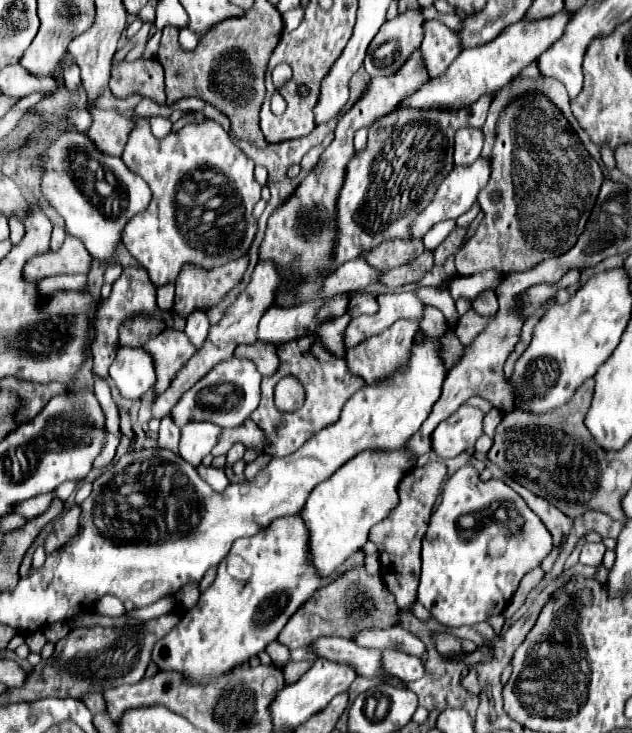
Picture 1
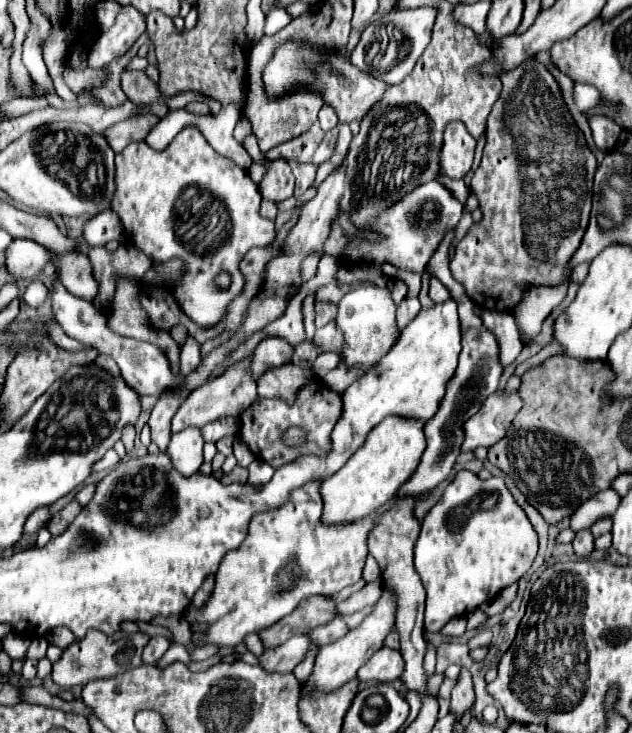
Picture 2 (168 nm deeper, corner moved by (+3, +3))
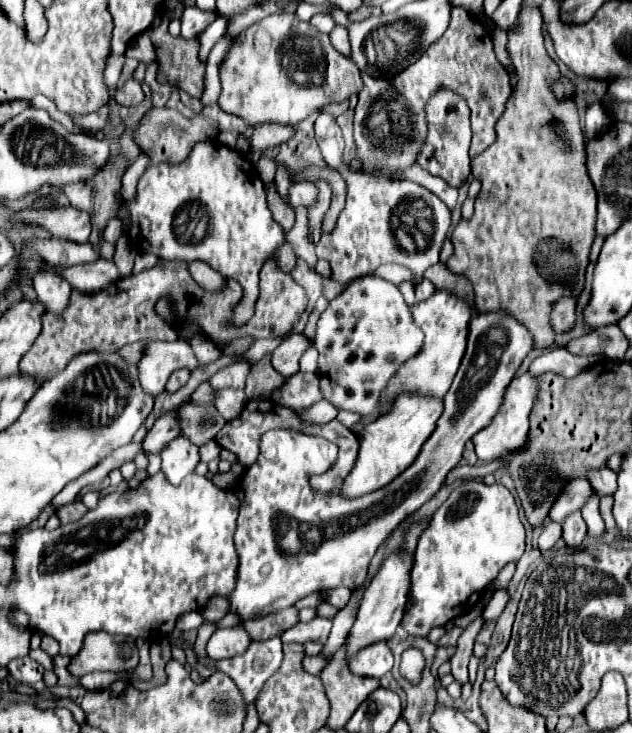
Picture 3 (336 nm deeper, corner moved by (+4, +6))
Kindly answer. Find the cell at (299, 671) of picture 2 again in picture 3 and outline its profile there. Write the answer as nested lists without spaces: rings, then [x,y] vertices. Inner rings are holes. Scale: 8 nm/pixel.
[[[319,654],[319,656],[305,656],[305,660],[303,660],[303,668],[309,674],[315,674],[315,676],[319,676],[325,666],[327,666],[327,656],[323,656],[323,654]]]

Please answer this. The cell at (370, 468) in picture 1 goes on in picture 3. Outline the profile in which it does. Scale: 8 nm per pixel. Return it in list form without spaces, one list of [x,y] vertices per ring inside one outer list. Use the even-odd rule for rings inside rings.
[[[403,392],[401,396],[397,396],[393,402],[393,410],[389,414],[365,426],[363,430],[365,434],[361,434],[359,438],[361,448],[359,448],[357,462],[351,474],[345,478],[341,494],[343,496],[365,496],[369,492],[375,492],[387,486],[391,480],[395,480],[417,458],[421,446],[435,430],[435,424],[441,414],[443,414],[441,398],[423,396],[417,392]]]

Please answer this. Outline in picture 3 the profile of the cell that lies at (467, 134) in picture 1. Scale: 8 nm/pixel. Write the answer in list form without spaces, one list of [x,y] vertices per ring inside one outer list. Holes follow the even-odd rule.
[[[439,90],[427,100],[427,138],[423,150],[419,152],[419,166],[429,174],[443,178],[449,186],[459,188],[471,174],[469,168],[469,146],[471,146],[471,126],[469,126],[469,106],[457,92]]]

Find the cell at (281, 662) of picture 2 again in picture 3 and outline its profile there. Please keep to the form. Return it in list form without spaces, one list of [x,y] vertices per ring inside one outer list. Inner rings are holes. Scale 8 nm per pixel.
[[[205,620],[205,622],[201,624],[194,645],[194,651],[198,660],[203,666],[215,666],[217,670],[221,670],[221,672],[225,672],[227,676],[231,676],[231,680],[235,680],[239,692],[243,692],[243,702],[249,706],[249,704],[257,698],[257,694],[259,694],[259,690],[263,688],[265,680],[279,670],[281,660],[283,660],[283,644],[281,644],[281,640],[275,636],[275,638],[271,638],[271,640],[251,642],[251,646],[247,648],[247,652],[241,654],[241,656],[233,656],[233,658],[225,658],[225,660],[207,660],[207,655],[205,654],[206,639],[209,639],[214,632],[215,624],[213,622],[207,622],[207,620]]]

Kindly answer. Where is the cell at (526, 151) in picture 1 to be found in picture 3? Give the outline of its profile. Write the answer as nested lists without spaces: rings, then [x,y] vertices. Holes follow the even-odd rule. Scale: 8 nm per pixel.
[[[529,6],[529,8],[523,8],[523,12],[521,12],[521,28],[519,28],[519,30],[517,30],[517,32],[511,32],[511,34],[509,34],[509,44],[507,44],[507,50],[509,50],[509,56],[511,56],[511,60],[513,60],[513,66],[515,66],[515,70],[517,70],[517,76],[519,76],[519,84],[517,84],[517,88],[515,88],[515,92],[513,92],[513,94],[511,94],[511,98],[509,98],[509,102],[507,102],[507,110],[505,110],[505,112],[503,112],[503,116],[501,116],[501,118],[499,118],[499,122],[497,122],[497,126],[495,126],[495,130],[497,130],[497,142],[495,142],[495,144],[491,144],[491,146],[489,146],[489,148],[487,148],[487,150],[483,150],[483,152],[481,152],[481,154],[477,154],[477,156],[475,156],[475,158],[473,158],[473,160],[471,160],[471,172],[473,172],[473,176],[475,176],[475,178],[479,178],[479,180],[481,180],[481,192],[479,192],[479,196],[477,196],[477,200],[475,200],[475,214],[473,214],[473,218],[471,218],[471,220],[461,220],[461,222],[459,222],[459,224],[457,224],[457,228],[455,228],[455,230],[453,230],[453,234],[451,234],[451,242],[453,242],[453,248],[455,248],[455,250],[453,250],[453,256],[451,256],[451,258],[449,258],[449,260],[447,260],[447,262],[445,262],[445,266],[447,266],[447,270],[451,270],[451,272],[453,272],[453,274],[463,274],[463,276],[465,276],[465,278],[469,278],[469,280],[471,280],[471,284],[473,284],[473,290],[475,290],[475,306],[477,306],[477,310],[479,310],[479,312],[491,312],[491,310],[499,310],[499,308],[507,308],[507,310],[509,310],[509,312],[511,312],[511,314],[513,314],[513,316],[515,316],[515,318],[517,318],[517,320],[519,320],[519,322],[523,322],[523,324],[525,324],[525,326],[527,326],[527,330],[529,330],[529,332],[531,332],[531,334],[533,334],[533,338],[535,338],[535,348],[539,348],[539,350],[545,350],[545,348],[549,348],[549,346],[553,346],[553,342],[555,342],[555,332],[553,332],[553,328],[551,328],[551,304],[555,304],[555,300],[559,300],[559,298],[563,298],[563,296],[573,296],[573,298],[575,298],[575,300],[577,300],[577,296],[579,296],[579,294],[581,294],[581,290],[583,290],[583,284],[585,284],[585,270],[587,270],[587,264],[589,264],[589,250],[591,250],[591,244],[593,244],[593,240],[595,240],[595,216],[597,216],[597,192],[595,192],[595,188],[593,188],[593,182],[591,182],[591,180],[589,180],[589,174],[587,174],[587,168],[585,168],[585,160],[587,160],[587,156],[585,156],[585,146],[583,146],[583,144],[585,144],[585,142],[583,142],[583,134],[581,134],[581,124],[579,124],[579,114],[577,114],[577,108],[575,108],[575,104],[573,104],[573,102],[559,102],[559,100],[555,100],[555,96],[553,96],[553,92],[551,92],[551,88],[549,88],[549,84],[551,84],[551,82],[555,82],[555,80],[559,80],[559,76],[561,76],[561,72],[559,72],[559,68],[557,68],[557,64],[555,64],[555,62],[553,62],[553,60],[551,60],[551,58],[549,58],[549,56],[547,56],[547,50],[545,50],[545,44],[543,44],[543,34],[541,34],[541,26],[543,26],[543,18],[541,18],[541,10],[539,10],[539,8],[531,8],[531,6]],[[537,154],[539,154],[539,156],[537,156]],[[565,248],[567,248],[567,252],[569,252],[569,258],[565,258],[565,262],[563,262],[563,252],[565,252]],[[547,262],[563,262],[563,264],[561,264],[561,268],[559,268],[559,266],[557,266],[557,268],[555,268],[555,270],[557,270],[557,272],[561,272],[561,278],[563,278],[563,282],[561,282],[561,280],[555,280],[555,278],[557,278],[557,276],[553,276],[553,274],[551,274],[551,272],[547,272],[547,266],[543,266],[543,264],[547,264]],[[571,284],[573,284],[573,288],[569,288],[569,286],[571,286]]]

